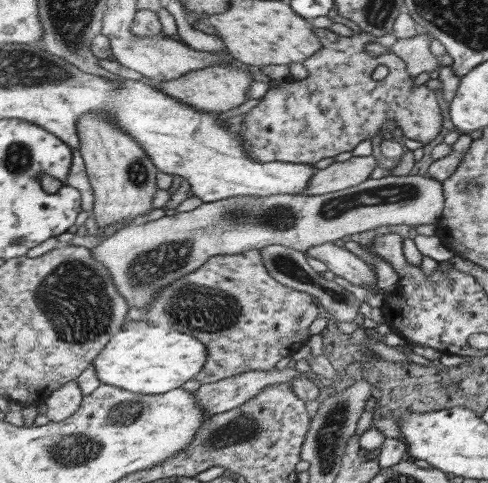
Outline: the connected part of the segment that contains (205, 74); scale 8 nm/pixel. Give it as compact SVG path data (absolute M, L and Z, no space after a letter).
M228 64L224 67L213 65L212 67L200 68L176 80L169 80L168 83L160 84L160 86L155 87L153 85L153 88L157 88L165 95L173 96L173 98L181 100L183 104L189 104L197 110L220 113L233 110L248 100L245 95L251 83L253 83L251 72Z

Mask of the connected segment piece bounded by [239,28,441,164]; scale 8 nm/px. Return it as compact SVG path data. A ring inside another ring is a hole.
M316 28L316 36L320 38L321 42L321 50L317 51L316 54L309 56L309 59L302 63L302 65L307 69L308 76L299 79L295 77L289 77L287 79L281 80L281 84L279 87L271 86L264 96L261 98L261 102L255 107L252 107L248 110L244 115L243 125L240 126L240 132L243 134L243 138L245 138L245 146L249 150L249 154L255 157L256 160L261 160L261 162L273 162L273 161L281 161L281 162L293 162L297 164L314 164L321 158L331 158L337 156L337 154L341 154L341 152L349 152L359 144L359 142L363 142L363 140L371 140L375 134L377 134L379 128L384 127L389 122L393 122L395 126L397 126L397 130L399 134L402 133L402 136L405 138L409 138L409 140L417 140L417 142L422 142L423 144L427 144L429 141L433 140L439 130L441 130L441 110L437 105L437 98L435 98L435 91L427 88L425 83L413 88L413 77L407 73L406 65L403 63L400 57L396 56L396 53L387 51L379 56L368 56L367 52L364 50L365 44L368 42L378 42L382 46L391 46L397 37L393 31L389 31L385 33L383 36L375 36L366 32L357 32L352 33L351 36L340 36L328 29ZM383 65L387 67L387 75L381 80L374 80L371 77L371 74L375 67Z

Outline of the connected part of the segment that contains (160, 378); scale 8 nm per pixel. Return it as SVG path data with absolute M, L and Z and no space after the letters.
M142 317L128 320L123 325L123 331L111 337L93 363L101 383L139 394L160 395L181 388L185 382L197 378L208 360L209 350L197 337L179 332L171 325L152 325Z

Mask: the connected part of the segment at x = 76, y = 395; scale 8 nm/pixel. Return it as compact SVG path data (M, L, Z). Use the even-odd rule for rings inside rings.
M71 380L49 396L46 402L48 408L44 415L48 422L62 422L73 416L82 402L83 394L77 380Z

